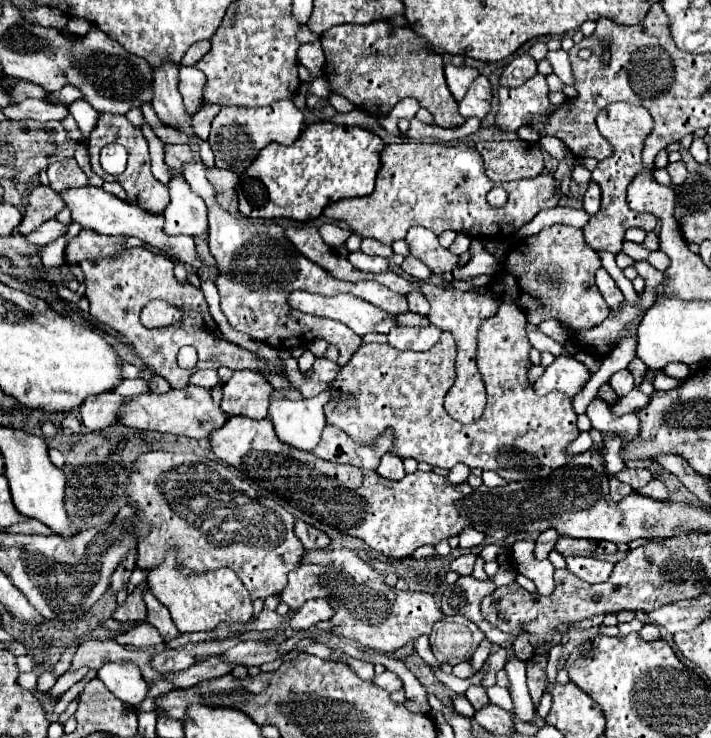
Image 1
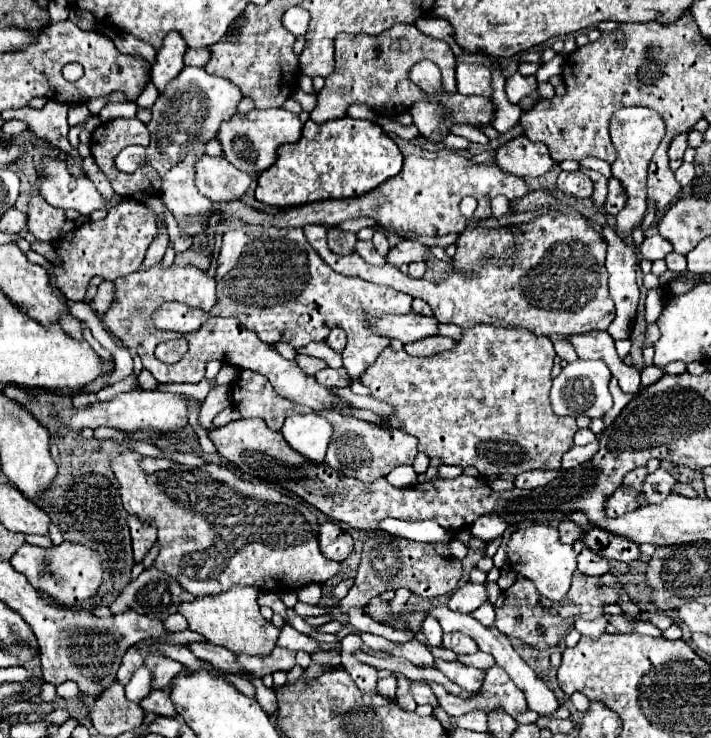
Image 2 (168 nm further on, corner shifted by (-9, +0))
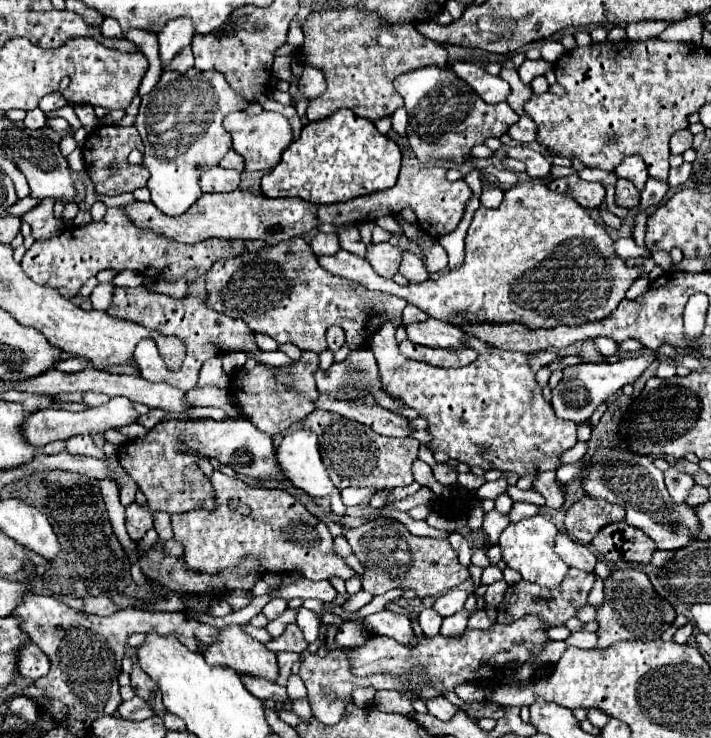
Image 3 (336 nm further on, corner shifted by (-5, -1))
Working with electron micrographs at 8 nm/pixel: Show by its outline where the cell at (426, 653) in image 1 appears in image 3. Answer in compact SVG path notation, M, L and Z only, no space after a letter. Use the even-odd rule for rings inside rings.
M423 609L421 615L419 615L421 629L423 629L423 633L425 633L427 637L435 637L435 635L439 635L441 621L443 621L443 617L437 615L433 609Z

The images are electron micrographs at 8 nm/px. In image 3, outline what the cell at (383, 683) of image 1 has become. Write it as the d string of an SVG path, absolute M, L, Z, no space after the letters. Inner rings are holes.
M437 697L437 699L427 701L427 709L431 715L435 715L441 721L449 721L455 713L459 713L459 709L453 703L449 703L445 697Z

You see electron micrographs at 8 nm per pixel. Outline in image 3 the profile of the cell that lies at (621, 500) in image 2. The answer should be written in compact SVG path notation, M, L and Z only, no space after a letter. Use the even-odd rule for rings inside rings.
M589 495L581 497L567 509L565 527L567 535L579 543L591 543L599 529L609 523L625 519L625 509L603 499L593 499Z

